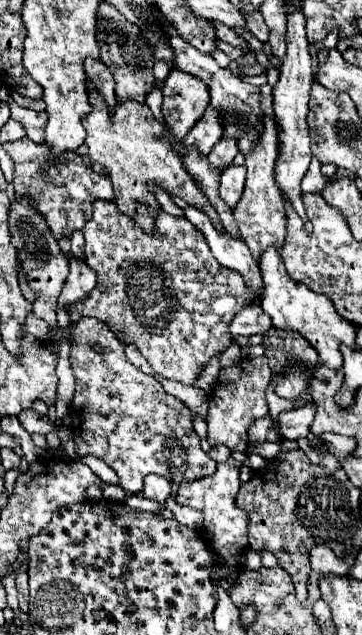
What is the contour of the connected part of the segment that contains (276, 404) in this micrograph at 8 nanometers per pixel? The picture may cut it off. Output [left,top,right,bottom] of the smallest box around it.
[266,382,294,424]

